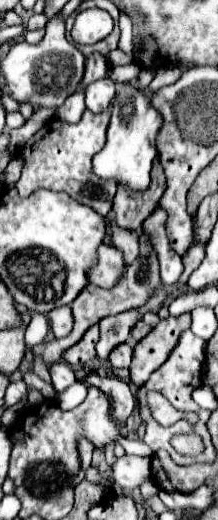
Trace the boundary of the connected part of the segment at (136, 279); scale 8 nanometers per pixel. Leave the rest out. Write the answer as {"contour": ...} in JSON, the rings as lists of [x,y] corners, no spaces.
{"contour":[[[142,234],[140,236],[140,258],[128,266],[126,274],[120,278],[120,282],[114,286],[114,288],[108,288],[108,290],[102,290],[94,284],[88,284],[80,294],[78,298],[72,302],[72,312],[74,312],[74,330],[66,336],[66,338],[58,338],[58,340],[52,340],[52,342],[46,342],[46,344],[38,344],[32,348],[32,354],[34,358],[42,358],[48,366],[62,360],[62,354],[72,348],[82,336],[84,332],[98,324],[102,318],[106,316],[112,316],[112,314],[120,314],[120,312],[126,312],[126,310],[134,310],[134,308],[140,308],[142,304],[146,304],[146,300],[150,298],[150,294],[158,288],[160,280],[156,280],[156,254],[152,250],[152,246],[148,244],[146,236]]]}

